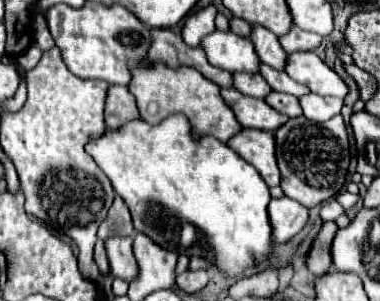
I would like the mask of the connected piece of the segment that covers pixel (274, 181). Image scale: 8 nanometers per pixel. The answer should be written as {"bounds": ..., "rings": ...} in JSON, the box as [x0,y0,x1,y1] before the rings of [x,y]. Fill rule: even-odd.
{"bounds":[227,129,279,187],"rings":[[[241,129],[237,135],[233,135],[227,141],[227,145],[235,153],[239,153],[247,163],[251,163],[269,187],[279,185],[273,133],[257,131],[257,129]]]}

